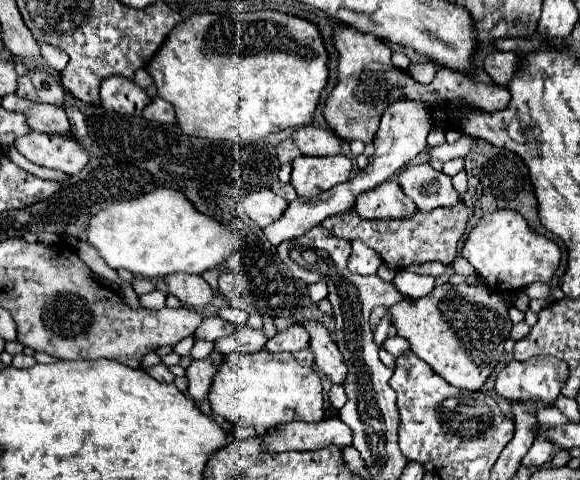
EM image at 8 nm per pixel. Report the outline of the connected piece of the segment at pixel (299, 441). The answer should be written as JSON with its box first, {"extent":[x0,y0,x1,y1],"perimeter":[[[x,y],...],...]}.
{"extent":[267,416,353,450],"perimeter":[[[337,416],[321,420],[317,424],[307,422],[291,422],[283,424],[279,430],[267,436],[275,450],[279,448],[299,448],[299,450],[319,450],[323,446],[349,446],[353,440],[353,432],[347,424],[343,424]]]}

